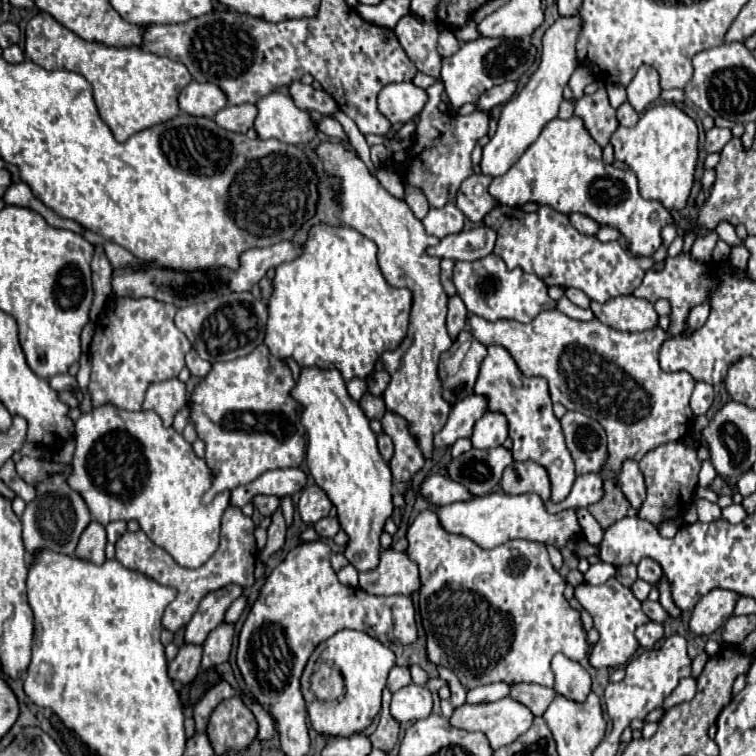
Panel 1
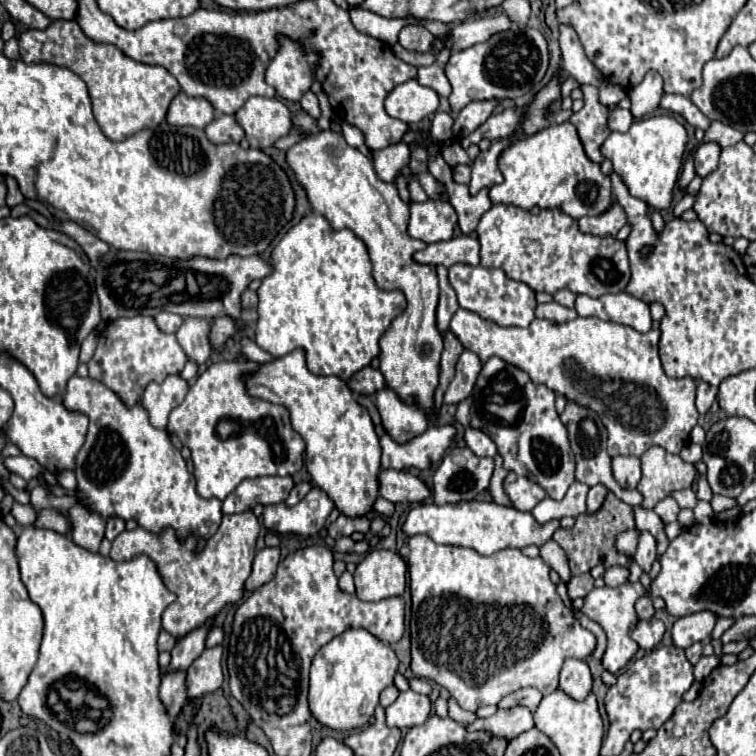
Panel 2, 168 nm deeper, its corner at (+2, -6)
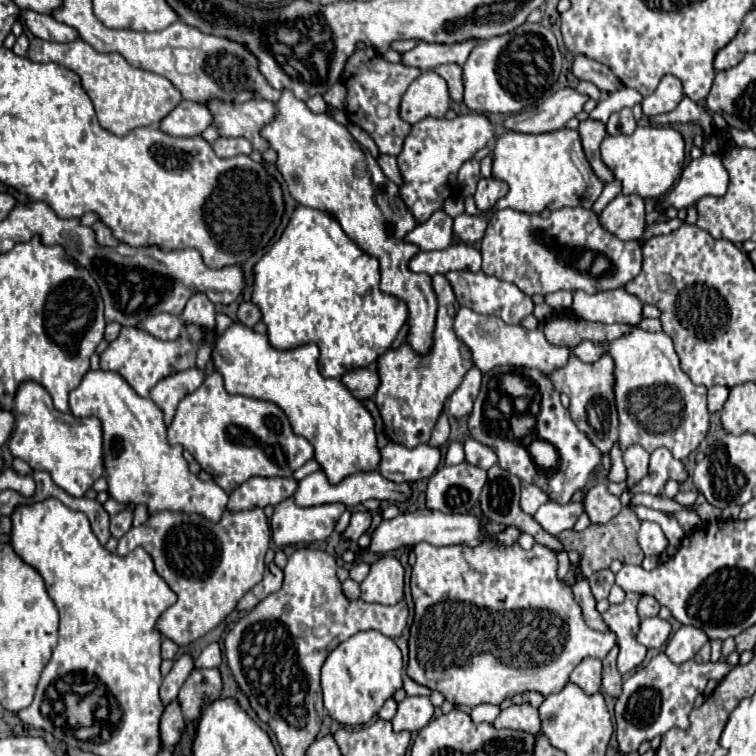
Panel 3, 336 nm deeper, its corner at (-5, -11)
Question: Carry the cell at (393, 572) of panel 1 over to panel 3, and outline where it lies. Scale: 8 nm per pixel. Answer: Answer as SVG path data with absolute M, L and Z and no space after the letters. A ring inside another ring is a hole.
M382 556L372 564L370 574L360 584L364 602L396 604L404 596L404 568L394 556Z

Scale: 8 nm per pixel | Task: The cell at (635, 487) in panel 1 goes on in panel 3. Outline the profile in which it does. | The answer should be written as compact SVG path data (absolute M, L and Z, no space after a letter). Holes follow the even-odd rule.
M634 444L624 450L624 464L628 468L628 486L636 484L640 478L646 476L648 458L650 458L650 454L640 444Z

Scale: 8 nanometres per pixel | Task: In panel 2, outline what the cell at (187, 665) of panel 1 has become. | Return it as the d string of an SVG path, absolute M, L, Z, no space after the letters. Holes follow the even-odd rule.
M183 669L165 673L161 679L159 697L165 703L169 715L175 719L177 713L181 711L183 703L187 701L187 673Z

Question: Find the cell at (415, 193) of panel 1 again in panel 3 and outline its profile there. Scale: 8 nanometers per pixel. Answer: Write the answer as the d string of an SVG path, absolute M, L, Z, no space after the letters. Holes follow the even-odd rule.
M380 154L378 156L378 166L382 168L382 172L396 184L400 184L400 172L398 172L398 164L396 164L396 156L390 154Z

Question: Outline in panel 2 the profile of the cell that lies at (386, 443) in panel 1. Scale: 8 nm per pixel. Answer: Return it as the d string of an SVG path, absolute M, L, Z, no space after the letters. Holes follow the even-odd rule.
M431 423L423 435L411 439L405 445L395 443L389 435L381 437L381 469L429 469L437 467L451 447L457 429L453 425L435 425Z

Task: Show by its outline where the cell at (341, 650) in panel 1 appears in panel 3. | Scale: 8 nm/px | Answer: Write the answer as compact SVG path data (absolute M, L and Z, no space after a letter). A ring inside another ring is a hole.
M378 630L358 632L334 648L322 666L322 692L328 714L346 726L366 724L382 704L402 688L402 652Z

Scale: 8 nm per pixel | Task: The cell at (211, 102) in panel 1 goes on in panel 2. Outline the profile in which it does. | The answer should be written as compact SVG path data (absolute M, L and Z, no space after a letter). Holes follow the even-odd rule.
M179 93L167 111L167 121L173 125L191 125L191 127L199 127L203 129L205 125L209 125L215 117L215 109L213 105L203 99L203 97L189 97L187 93Z

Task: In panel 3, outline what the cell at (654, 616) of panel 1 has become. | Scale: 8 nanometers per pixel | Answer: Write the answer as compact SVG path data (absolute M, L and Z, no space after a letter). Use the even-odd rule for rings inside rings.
M642 596L640 602L638 602L638 616L640 618L650 618L650 616L656 616L660 610L660 604L656 598L652 596Z

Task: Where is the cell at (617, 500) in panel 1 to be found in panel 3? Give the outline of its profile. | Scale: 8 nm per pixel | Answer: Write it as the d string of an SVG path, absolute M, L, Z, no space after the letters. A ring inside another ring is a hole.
M624 508L618 516L614 516L610 522L606 524L590 524L586 530L582 532L562 532L560 536L556 536L562 544L564 550L576 550L578 554L582 554L582 564L580 570L584 576L592 576L598 570L604 570L612 564L612 560L620 560L622 564L642 564L644 560L644 552L640 550L638 542L636 542L636 532L640 528L640 520L636 518L636 514L630 508Z

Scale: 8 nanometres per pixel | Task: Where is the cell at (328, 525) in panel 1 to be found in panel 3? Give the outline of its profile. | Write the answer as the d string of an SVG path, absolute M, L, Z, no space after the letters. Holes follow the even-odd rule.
M364 510L364 512L356 512L356 514L352 514L350 526L346 528L344 538L356 542L366 530L370 530L370 526L372 526L372 514L370 514L368 510Z

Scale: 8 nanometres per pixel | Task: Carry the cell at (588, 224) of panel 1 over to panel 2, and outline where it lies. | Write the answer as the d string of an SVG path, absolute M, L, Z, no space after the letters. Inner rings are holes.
M615 203L613 211L607 211L605 215L581 217L579 231L589 233L589 235L597 235L597 237L609 237L609 235L615 235L625 223L627 223L625 211L621 209L619 203Z

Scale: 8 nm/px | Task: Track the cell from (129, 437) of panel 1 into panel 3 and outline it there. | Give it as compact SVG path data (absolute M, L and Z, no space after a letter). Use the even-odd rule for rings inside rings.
M88 370L80 386L70 392L70 412L74 412L74 416L100 418L104 428L104 464L106 464L104 476L108 480L108 494L114 500L128 504L130 510L134 510L134 506L138 504L146 504L150 514L160 510L182 510L182 512L200 512L208 516L208 520L220 520L228 504L228 494L220 486L218 488L208 486L188 470L188 462L182 456L184 448L180 444L170 446L166 442L166 424L162 420L162 410L150 398L140 398L118 372Z

